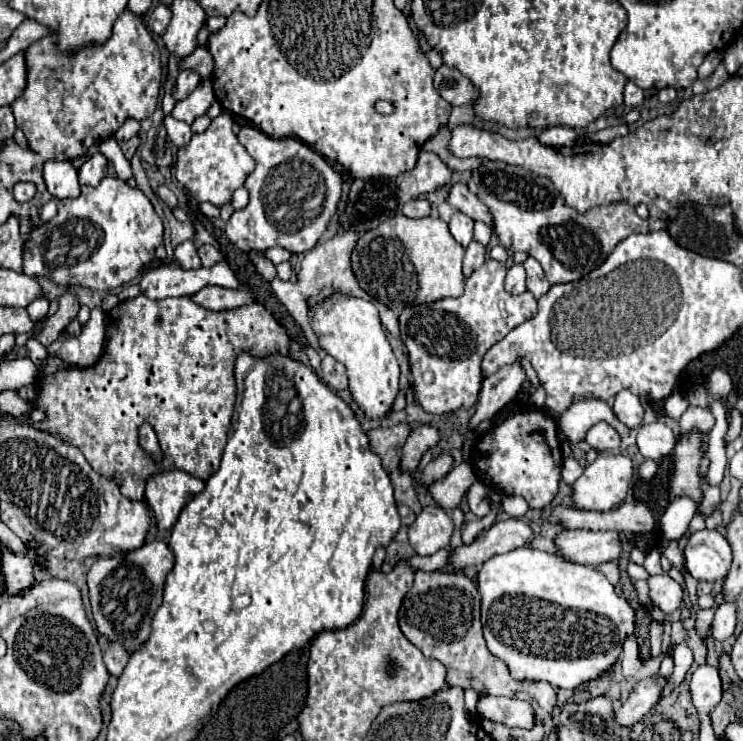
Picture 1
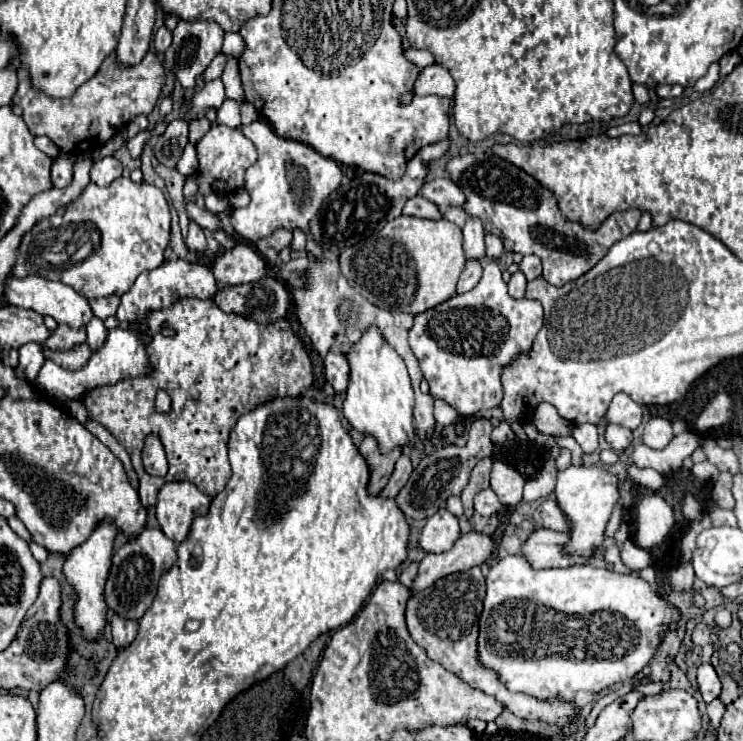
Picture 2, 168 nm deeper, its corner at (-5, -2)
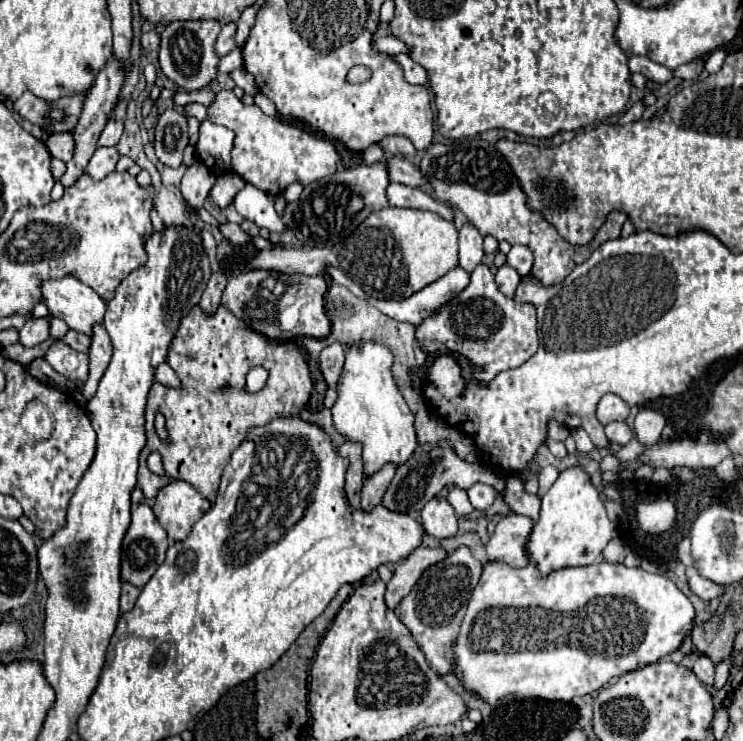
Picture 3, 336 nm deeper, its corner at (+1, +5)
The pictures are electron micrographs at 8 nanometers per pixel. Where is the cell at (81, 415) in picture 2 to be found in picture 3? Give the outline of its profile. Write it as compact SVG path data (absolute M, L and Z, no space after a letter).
M96 324L96 328L94 328L92 346L90 346L88 356L90 356L90 378L82 386L82 392L86 398L92 398L98 388L98 382L104 376L104 372L110 364L110 358L112 358L112 342L110 342L110 336L102 324Z

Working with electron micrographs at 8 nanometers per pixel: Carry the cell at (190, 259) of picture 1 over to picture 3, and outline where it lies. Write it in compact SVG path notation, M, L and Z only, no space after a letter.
M196 160L186 170L186 174L182 178L182 186L180 186L186 204L192 206L192 208L196 208L196 210L202 208L206 196L210 194L212 186L214 186L214 182L216 182L214 172L208 166L204 166L200 160Z

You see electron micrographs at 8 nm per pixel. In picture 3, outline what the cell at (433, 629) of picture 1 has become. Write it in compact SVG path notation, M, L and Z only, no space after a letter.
M458 546L442 562L432 564L416 582L412 592L396 606L396 616L412 632L416 644L424 652L428 666L436 674L452 672L452 644L460 630L460 620L464 618L464 608L478 584L482 564L472 556L468 546Z

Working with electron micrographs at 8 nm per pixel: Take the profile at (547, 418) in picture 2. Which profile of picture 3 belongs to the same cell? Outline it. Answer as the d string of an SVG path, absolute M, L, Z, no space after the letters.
M552 420L550 428L548 428L548 438L552 438L552 440L566 440L568 434L570 434L570 432L568 432L568 428L564 428L564 424Z

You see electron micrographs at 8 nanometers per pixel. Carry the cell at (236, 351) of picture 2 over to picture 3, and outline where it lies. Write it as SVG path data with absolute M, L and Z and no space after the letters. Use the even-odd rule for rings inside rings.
M198 306L192 308L192 312L182 320L176 340L172 340L172 348L168 352L168 364L180 376L182 386L166 388L156 382L152 386L152 392L148 394L148 408L146 408L148 444L144 446L144 452L140 452L140 472L138 472L138 486L142 488L146 498L154 498L160 492L160 488L164 488L166 484L174 480L184 480L184 482L190 482L210 502L214 502L218 486L220 486L220 476L232 452L244 442L246 432L254 426L266 426L270 420L278 416L300 414L300 410L308 404L310 394L312 394L310 370L308 370L306 360L300 356L296 344L276 342L276 340L268 340L266 336L260 336L258 332L250 330L242 320L232 316L232 312L228 312L224 306L220 306L214 316L206 316ZM254 366L262 366L264 370L268 370L268 384L260 392L250 394L244 388L244 380L246 380L248 370ZM156 412L162 412L166 416L166 428L172 438L170 444L164 444L154 430ZM150 452L160 452L164 460L164 470L166 470L164 476L156 476L146 468L146 458Z

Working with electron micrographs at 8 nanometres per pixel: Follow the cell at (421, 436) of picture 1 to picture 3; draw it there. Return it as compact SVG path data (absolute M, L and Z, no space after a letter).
M386 464L370 480L364 482L364 488L360 492L360 508L362 508L362 512L372 512L372 508L382 502L382 496L386 492L390 480L394 478L394 472L396 472L396 466Z

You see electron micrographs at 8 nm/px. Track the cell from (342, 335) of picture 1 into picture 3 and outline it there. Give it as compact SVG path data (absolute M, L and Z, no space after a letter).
M354 344L346 354L344 374L338 380L338 400L332 408L334 426L346 440L362 444L366 478L388 462L396 466L408 462L418 442L414 432L414 416L396 388L390 366L392 354L382 344Z

